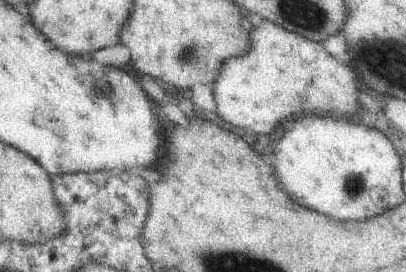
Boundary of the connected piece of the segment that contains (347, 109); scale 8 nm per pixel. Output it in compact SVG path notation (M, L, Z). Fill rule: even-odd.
M261 21L249 33L249 49L241 57L229 57L219 68L219 77L213 85L213 97L217 115L239 129L249 129L253 133L269 133L277 123L286 124L297 113L331 113L333 117L349 118L357 107L357 75L351 67L337 63L319 43L305 39L292 31L285 31L269 21Z

